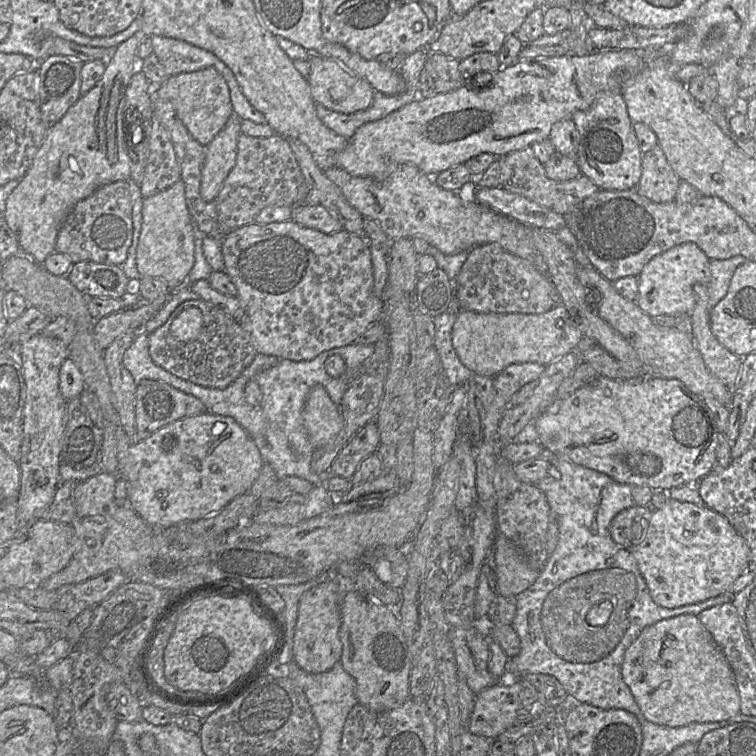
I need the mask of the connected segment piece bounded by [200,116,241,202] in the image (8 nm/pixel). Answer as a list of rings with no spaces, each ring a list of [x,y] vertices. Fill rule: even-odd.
[[[233,116],[206,146],[200,184],[200,195],[204,201],[212,202],[216,199],[225,179],[235,166],[240,134],[240,119]]]

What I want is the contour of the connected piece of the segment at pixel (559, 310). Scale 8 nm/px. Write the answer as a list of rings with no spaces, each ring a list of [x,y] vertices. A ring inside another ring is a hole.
[[[561,303],[541,314],[480,313],[460,310],[452,328],[452,344],[460,361],[476,375],[494,378],[507,366],[515,363],[536,362],[548,365],[562,356],[576,351],[583,335],[580,324],[571,318]]]

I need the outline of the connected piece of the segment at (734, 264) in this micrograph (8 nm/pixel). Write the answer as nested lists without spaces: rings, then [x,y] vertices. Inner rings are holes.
[[[740,255],[724,260],[710,260],[709,307],[716,306],[727,294],[735,270],[746,261],[747,259]]]

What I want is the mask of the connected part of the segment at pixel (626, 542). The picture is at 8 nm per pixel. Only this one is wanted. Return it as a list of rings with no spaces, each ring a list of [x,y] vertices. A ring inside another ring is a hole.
[[[632,505],[616,514],[609,525],[612,540],[627,549],[638,544],[647,530],[650,511],[650,506]]]

